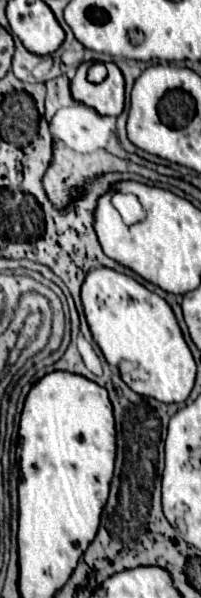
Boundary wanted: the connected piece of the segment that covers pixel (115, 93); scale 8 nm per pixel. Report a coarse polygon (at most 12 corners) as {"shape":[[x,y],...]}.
{"shape":[[84,62],[70,82],[72,98],[98,114],[124,110],[124,76],[106,62],[100,84],[86,80]]}

